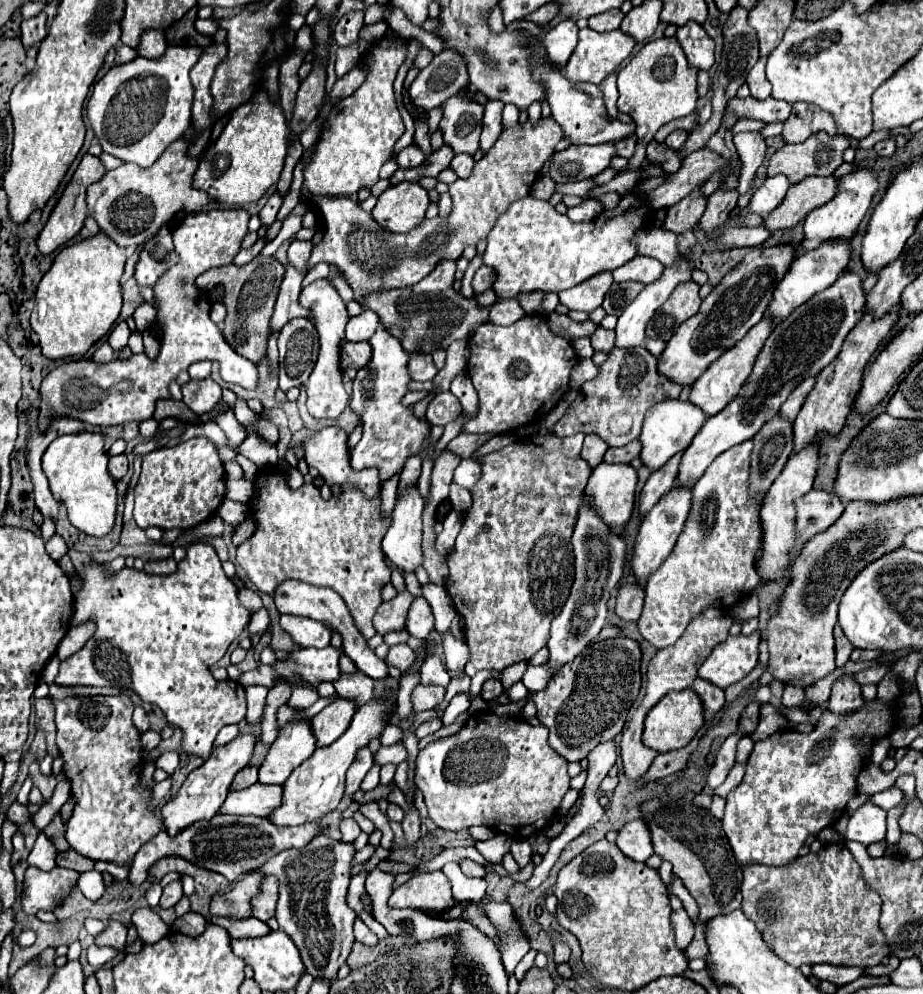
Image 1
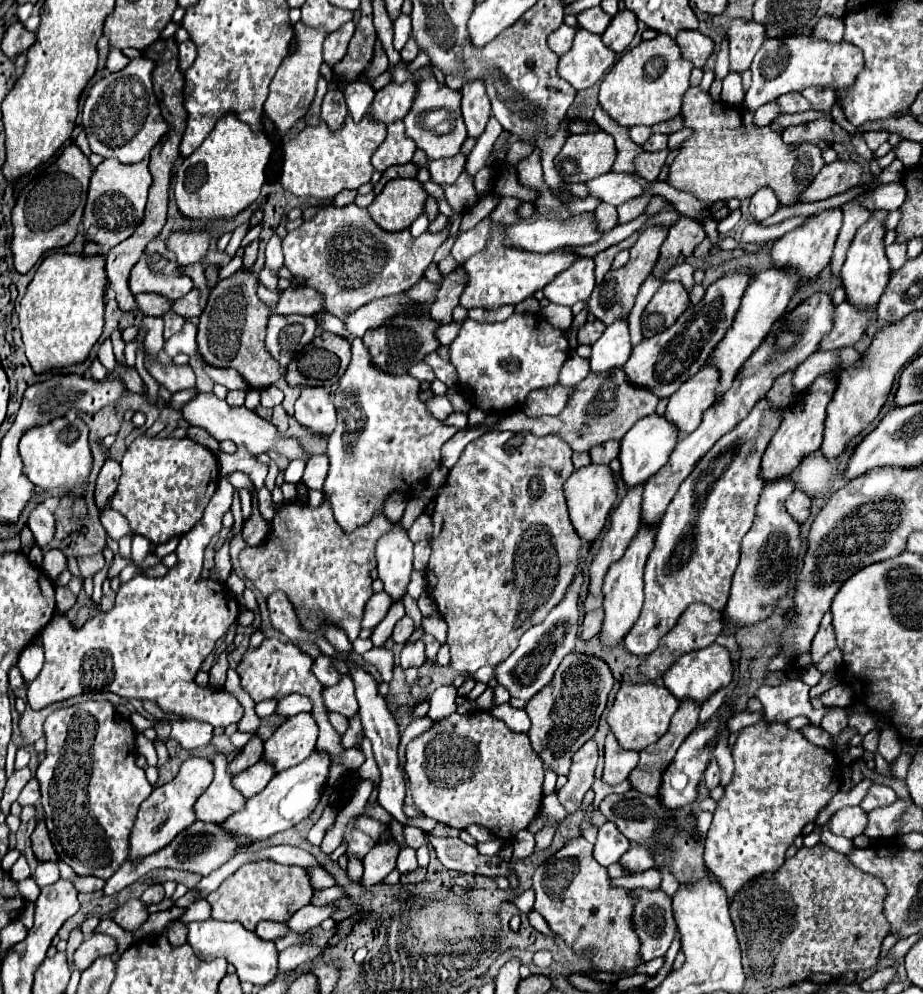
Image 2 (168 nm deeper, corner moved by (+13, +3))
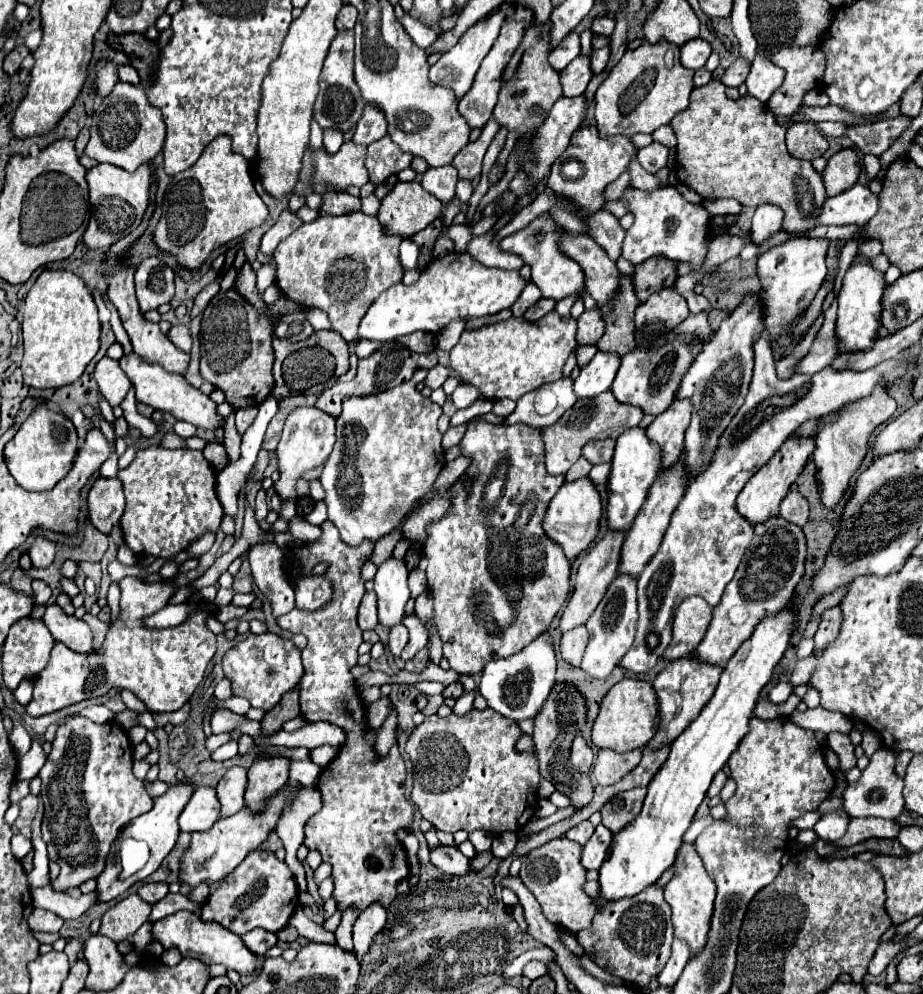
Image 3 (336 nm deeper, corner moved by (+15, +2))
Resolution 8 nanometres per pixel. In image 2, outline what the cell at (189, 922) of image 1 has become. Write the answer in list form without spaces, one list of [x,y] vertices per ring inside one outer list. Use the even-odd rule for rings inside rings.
[[[170,922],[166,926],[166,936],[170,940],[170,946],[182,946],[186,944],[186,926],[180,922]]]

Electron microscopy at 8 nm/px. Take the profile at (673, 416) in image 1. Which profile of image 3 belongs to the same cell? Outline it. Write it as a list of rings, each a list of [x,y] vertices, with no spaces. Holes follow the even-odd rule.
[[[632,427],[626,429],[618,439],[616,439],[616,451],[612,457],[612,471],[608,477],[608,527],[610,529],[620,529],[626,531],[630,529],[634,517],[638,515],[650,485],[654,483],[658,471],[660,471],[660,463],[662,463],[662,453],[660,453],[660,445],[648,441],[646,429],[642,427]]]

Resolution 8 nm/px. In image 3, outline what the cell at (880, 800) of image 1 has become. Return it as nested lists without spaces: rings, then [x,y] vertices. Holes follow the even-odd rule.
[[[880,747],[872,757],[870,765],[862,771],[862,777],[856,783],[850,783],[844,791],[844,809],[850,817],[882,817],[882,819],[896,819],[902,813],[904,797],[902,797],[902,779],[894,773],[894,759],[896,753]]]

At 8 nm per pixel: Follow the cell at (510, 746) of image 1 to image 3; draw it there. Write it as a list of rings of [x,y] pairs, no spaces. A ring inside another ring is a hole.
[[[474,709],[474,711],[470,711],[470,713],[466,713],[466,715],[462,715],[462,717],[458,717],[458,715],[448,715],[448,717],[438,717],[438,715],[430,715],[430,717],[426,717],[424,719],[424,723],[420,723],[414,731],[412,731],[412,735],[408,737],[408,741],[406,741],[406,753],[410,755],[410,759],[412,759],[412,775],[414,775],[414,787],[412,787],[412,793],[410,793],[410,801],[420,809],[420,813],[422,813],[422,817],[424,819],[428,819],[436,829],[442,829],[442,831],[448,831],[448,833],[456,833],[456,831],[460,831],[460,829],[464,829],[464,831],[476,831],[476,829],[484,829],[484,831],[488,831],[490,835],[502,835],[502,833],[506,833],[506,831],[512,831],[512,833],[518,833],[534,815],[536,815],[536,805],[538,805],[538,795],[536,795],[536,791],[538,791],[538,785],[540,785],[540,769],[538,769],[538,761],[536,761],[536,757],[534,757],[534,753],[532,751],[528,751],[528,753],[520,753],[520,751],[516,751],[516,741],[518,741],[518,737],[522,735],[522,731],[520,731],[520,727],[514,723],[514,721],[510,721],[508,717],[504,717],[504,715],[500,715],[500,713],[494,713],[492,709],[486,709],[486,711],[478,711],[478,709]]]

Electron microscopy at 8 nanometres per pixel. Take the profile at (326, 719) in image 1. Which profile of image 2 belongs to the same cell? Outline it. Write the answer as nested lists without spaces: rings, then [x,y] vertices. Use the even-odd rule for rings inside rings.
[[[298,714],[288,718],[266,742],[264,756],[274,772],[282,772],[306,760],[316,746],[318,726],[312,714]]]

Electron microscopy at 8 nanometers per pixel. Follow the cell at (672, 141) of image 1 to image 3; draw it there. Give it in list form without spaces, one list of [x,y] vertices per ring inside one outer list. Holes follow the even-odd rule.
[[[654,141],[638,149],[638,161],[648,173],[656,173],[658,169],[662,169],[666,165],[666,159],[668,159],[668,147],[664,147],[662,143]]]

